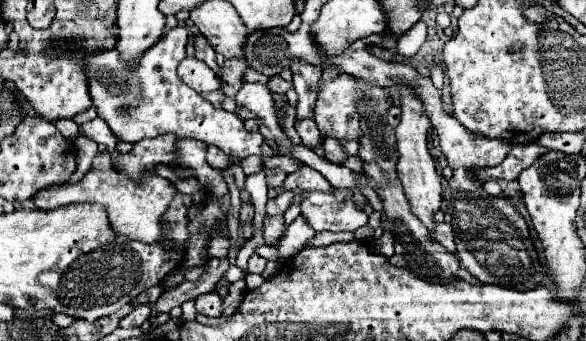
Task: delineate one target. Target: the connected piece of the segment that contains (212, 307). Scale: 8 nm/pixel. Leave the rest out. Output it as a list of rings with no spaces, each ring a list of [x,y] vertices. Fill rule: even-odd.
[[[208,292],[196,298],[196,312],[204,316],[220,316],[222,312],[222,298],[216,292]]]

